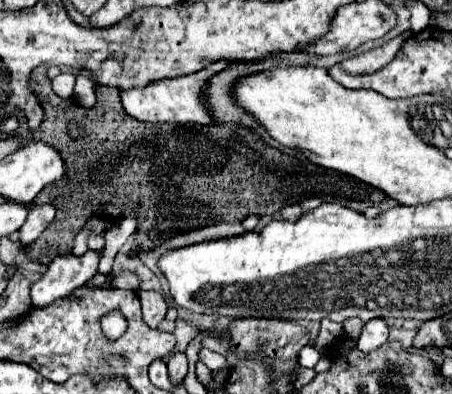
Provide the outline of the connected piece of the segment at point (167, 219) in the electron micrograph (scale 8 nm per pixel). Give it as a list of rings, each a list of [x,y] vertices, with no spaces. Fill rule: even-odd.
[[[37,68],[37,70],[31,74],[29,86],[31,86],[31,90],[35,92],[35,96],[39,98],[45,116],[43,116],[43,122],[41,122],[41,126],[39,126],[37,130],[33,130],[33,132],[23,130],[23,132],[17,134],[17,138],[23,138],[23,140],[25,140],[21,146],[27,146],[27,144],[31,144],[31,142],[35,142],[35,140],[37,140],[37,142],[45,142],[45,144],[53,146],[53,148],[61,154],[61,158],[63,158],[63,162],[65,162],[65,176],[63,176],[61,180],[53,182],[53,184],[47,184],[47,186],[35,196],[35,200],[33,200],[35,204],[53,204],[55,210],[57,210],[55,222],[29,246],[29,258],[35,260],[35,262],[41,262],[41,264],[49,264],[49,262],[51,262],[55,256],[59,256],[59,254],[69,254],[71,248],[73,248],[73,238],[75,238],[77,232],[83,228],[83,224],[85,224],[89,218],[93,218],[93,216],[95,216],[95,218],[99,216],[99,218],[103,218],[103,220],[109,220],[109,218],[111,218],[111,220],[117,222],[117,220],[121,220],[121,218],[131,216],[131,210],[139,210],[139,214],[137,214],[137,240],[135,240],[133,250],[127,252],[127,256],[137,256],[139,252],[149,252],[149,250],[161,246],[161,244],[163,244],[169,236],[173,236],[173,234],[197,230],[197,228],[209,226],[209,222],[211,222],[211,224],[241,222],[241,220],[243,220],[245,216],[249,216],[249,214],[257,214],[257,216],[275,216],[281,208],[291,206],[291,204],[299,204],[299,202],[301,202],[303,198],[307,198],[307,196],[324,197],[329,195],[337,199],[368,200],[371,202],[381,202],[381,200],[385,200],[385,196],[383,196],[379,190],[375,190],[373,186],[369,186],[369,184],[365,184],[351,176],[333,172],[333,170],[327,170],[327,168],[319,168],[319,184],[317,184],[317,166],[315,166],[313,162],[301,162],[301,160],[297,160],[295,156],[289,156],[289,154],[279,152],[277,148],[265,144],[263,138],[261,138],[257,132],[245,128],[245,126],[241,126],[241,124],[235,124],[235,122],[229,122],[229,124],[211,124],[211,126],[195,126],[195,124],[193,124],[193,126],[191,126],[191,124],[177,126],[177,124],[147,124],[147,122],[139,122],[139,120],[131,118],[129,114],[125,114],[125,110],[123,110],[123,106],[121,106],[121,92],[119,92],[117,88],[109,88],[109,86],[97,86],[97,90],[95,90],[97,102],[95,102],[93,108],[85,110],[75,98],[63,100],[63,98],[59,98],[59,96],[55,94],[55,92],[51,90],[51,80],[45,78],[45,74],[43,74],[43,68]],[[67,124],[79,124],[79,126],[83,128],[83,136],[81,136],[79,140],[71,140],[71,138],[65,134]]]

